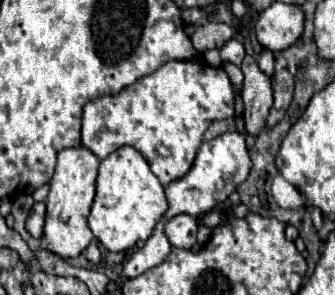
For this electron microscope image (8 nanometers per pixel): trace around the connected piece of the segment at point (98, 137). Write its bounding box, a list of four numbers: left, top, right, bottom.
[82,59,234,187]

